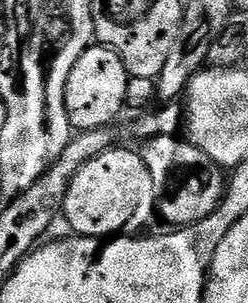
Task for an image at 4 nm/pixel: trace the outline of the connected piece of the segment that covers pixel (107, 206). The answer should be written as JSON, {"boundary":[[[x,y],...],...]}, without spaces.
{"boundary":[[[112,146],[97,158],[85,162],[71,180],[67,197],[63,200],[62,215],[77,236],[118,238],[144,231],[146,224],[157,216],[157,193],[153,174],[145,166],[138,151]]]}

